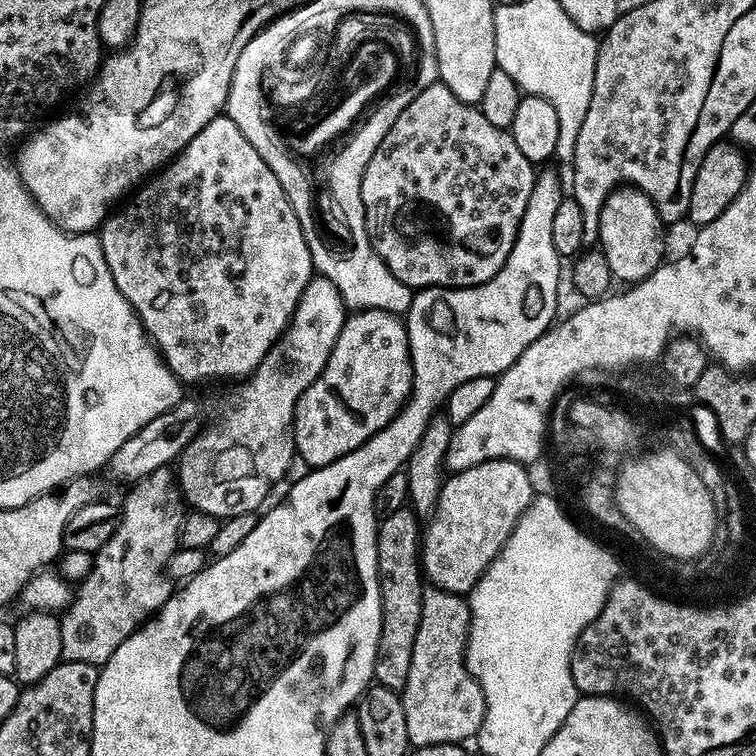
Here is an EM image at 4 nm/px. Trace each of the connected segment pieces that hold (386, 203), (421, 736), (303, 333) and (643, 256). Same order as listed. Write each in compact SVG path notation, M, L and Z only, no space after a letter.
M439 82L426 86L398 118L394 118L394 126L386 128L386 138L378 140L378 150L366 162L366 170L362 174L362 206L364 207L364 221L372 248L386 262L390 274L398 278L398 282L407 288L419 290L421 288L469 288L475 284L486 282L498 274L498 270L506 262L510 254L510 246L514 246L514 238L518 234L518 226L522 222L522 210L526 210L526 201L530 199L530 190L534 190L537 169L528 161L526 154L518 150L511 131L492 125L480 113L479 107L462 102L450 94L446 85Z
M425 587L422 618L418 618L414 655L410 657L410 675L402 689L406 734L412 748L442 742L464 744L468 739L471 741L482 726L484 695L464 661L471 617L468 601L461 593Z
M319 274L313 275L310 283L302 290L302 298L298 298L298 306L292 315L292 321L288 323L286 331L280 335L276 345L266 354L266 358L262 358L260 365L252 371L247 378L232 388L228 392L229 408L221 414L216 420L216 425L205 427L200 435L196 436L188 443L186 450L179 458L178 479L180 482L180 491L183 492L185 501L195 511L205 512L217 518L227 518L229 516L237 516L243 512L256 512L259 509L259 504L263 502L268 496L268 491L275 486L276 483L283 481L287 474L287 468L291 464L293 456L296 455L296 443L292 437L292 419L296 413L296 403L298 398L302 398L304 391L310 386L310 382L314 382L314 378L318 378L318 374L322 374L322 370L326 366L326 362L330 358L330 350L334 350L334 342L338 342L338 334L342 334L342 326L346 319L346 305L342 294L338 294L338 288L334 286L334 282L330 282L324 276Z
M617 186L606 198L600 211L599 251L603 252L606 262L610 262L610 270L617 281L625 280L631 286L642 281L665 263L664 231L666 225L660 219L654 202L641 188Z

